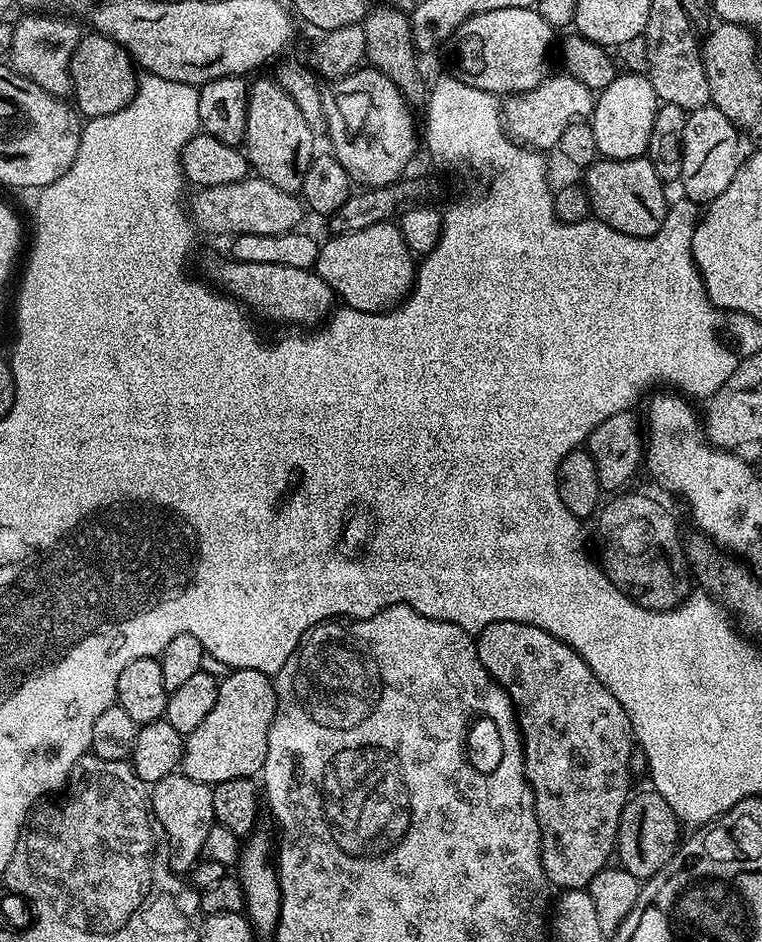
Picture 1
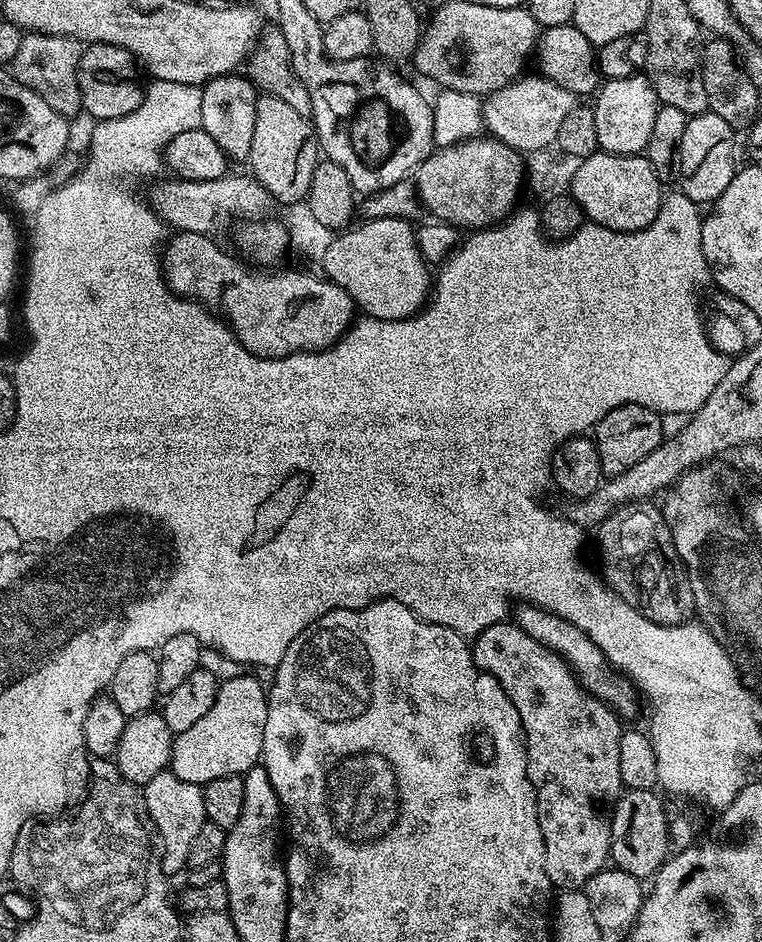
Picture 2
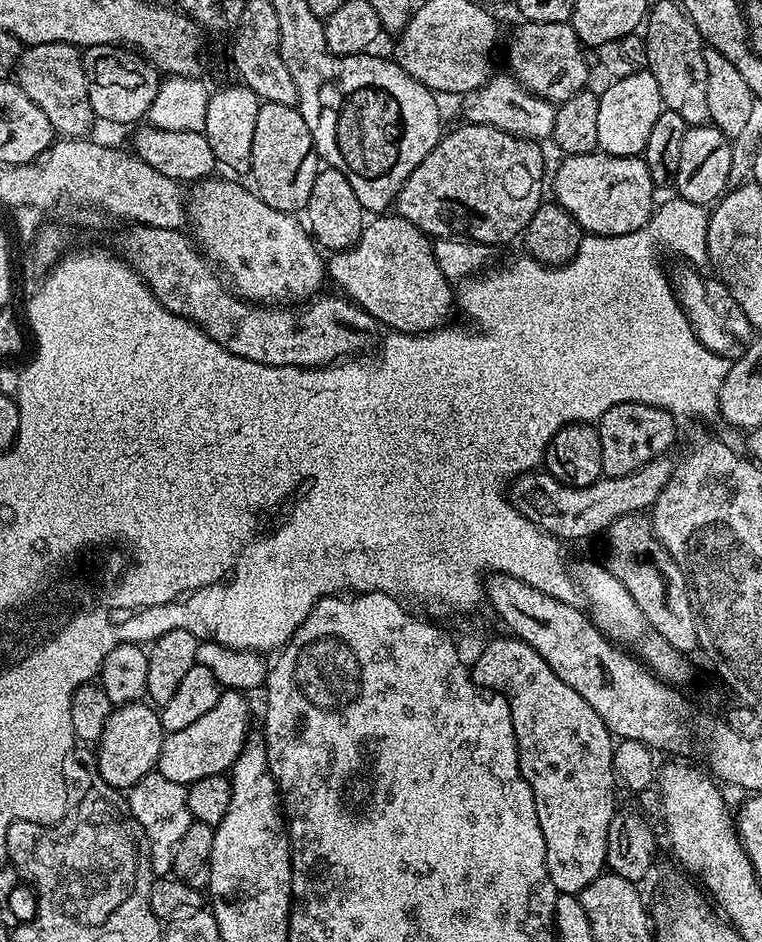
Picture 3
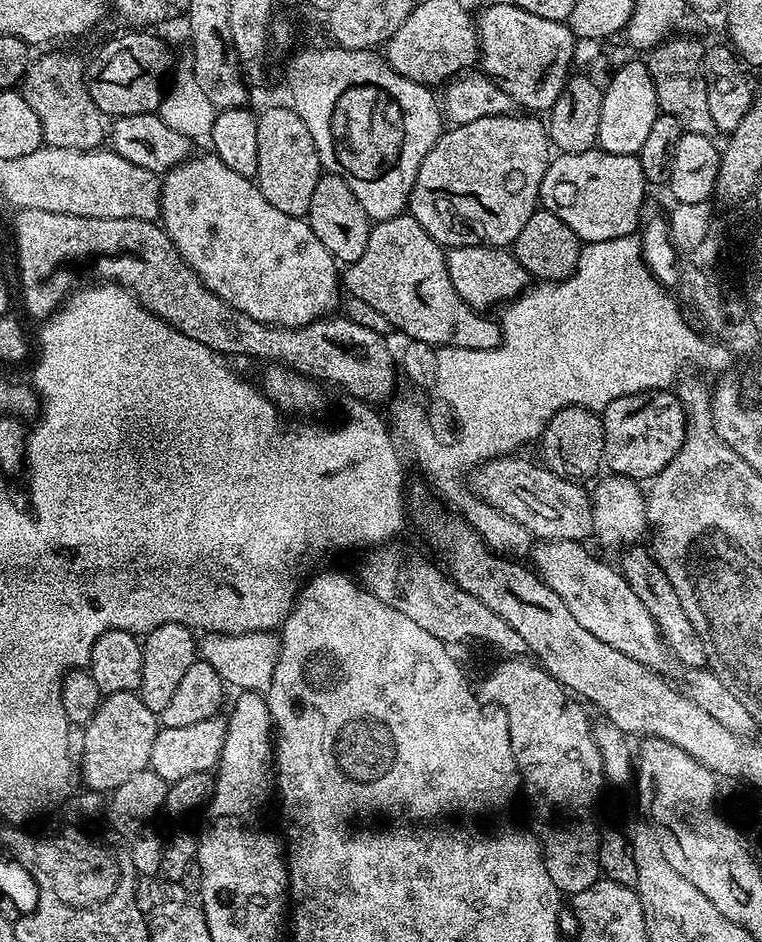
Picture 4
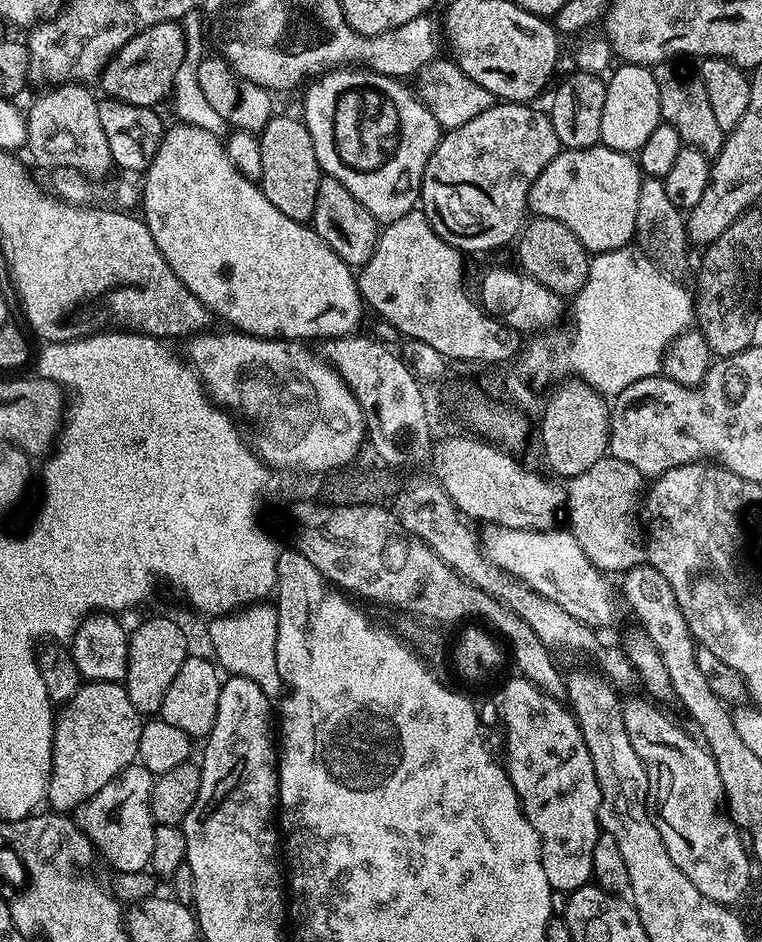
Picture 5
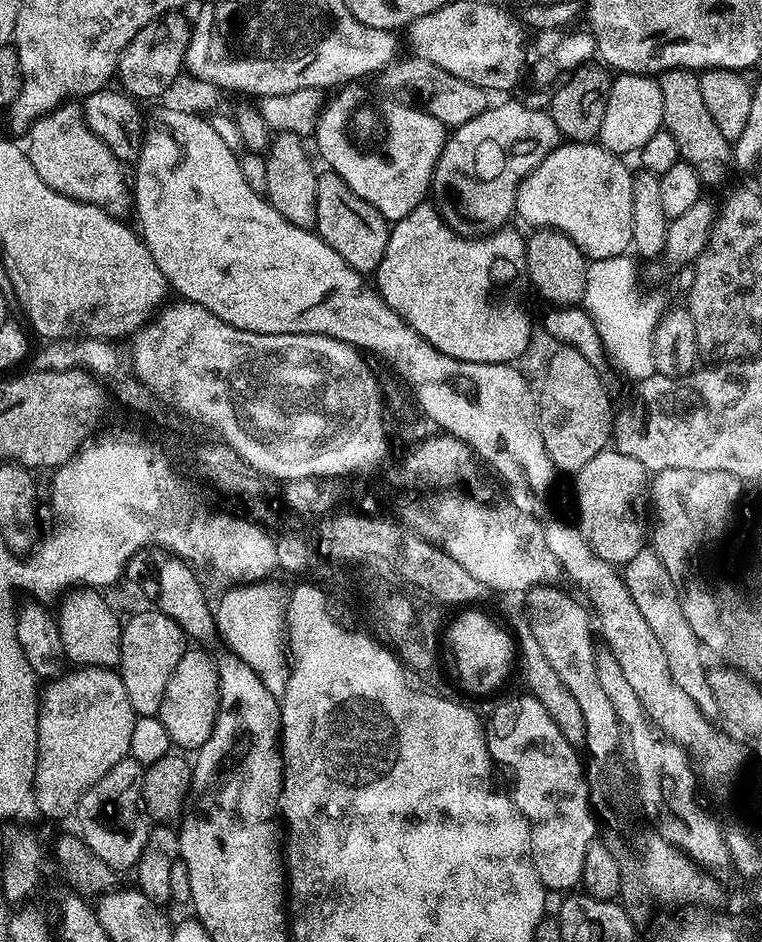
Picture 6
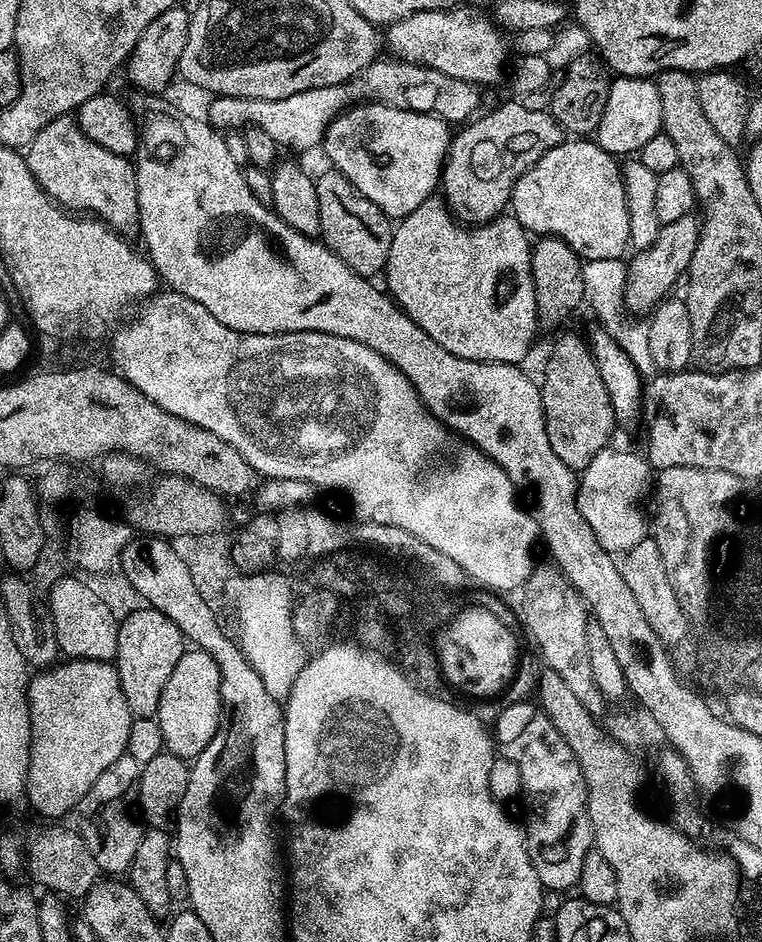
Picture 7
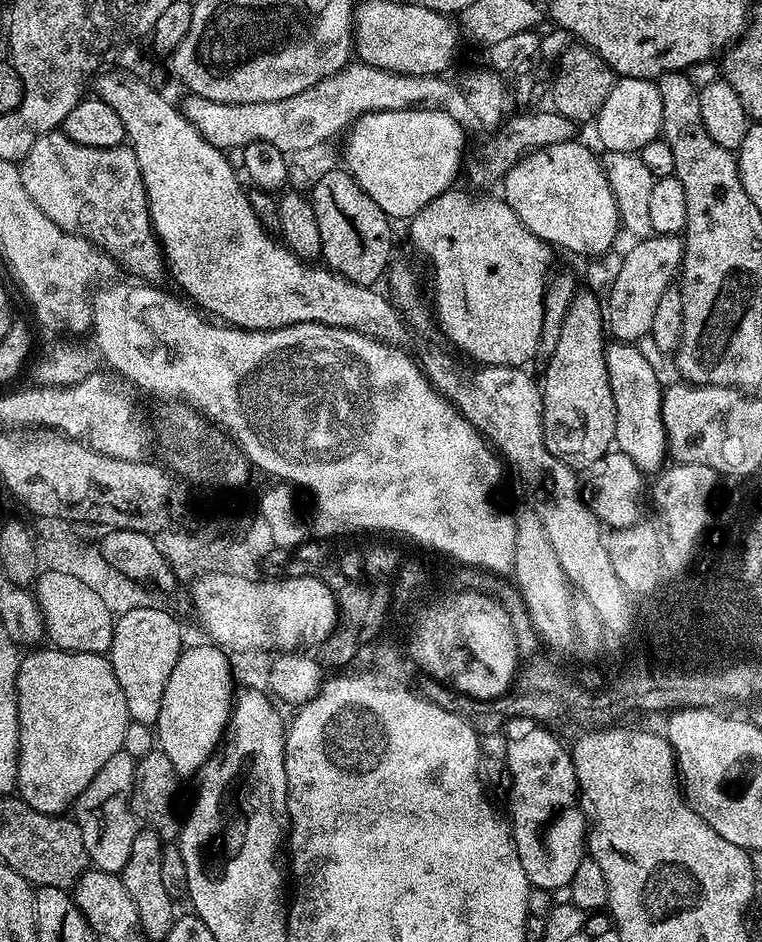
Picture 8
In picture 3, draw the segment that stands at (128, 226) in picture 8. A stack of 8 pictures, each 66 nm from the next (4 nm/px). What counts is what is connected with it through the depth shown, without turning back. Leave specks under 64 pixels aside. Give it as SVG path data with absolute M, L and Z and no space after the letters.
M46 42L25 47L14 73L15 83L20 85L26 98L34 102L50 118L50 126L61 137L84 138L94 125L90 90L84 73L81 49L75 44Z

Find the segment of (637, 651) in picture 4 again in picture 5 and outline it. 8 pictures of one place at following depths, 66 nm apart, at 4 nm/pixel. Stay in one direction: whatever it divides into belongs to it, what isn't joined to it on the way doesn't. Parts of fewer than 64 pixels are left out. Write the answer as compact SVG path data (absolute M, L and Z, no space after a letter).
M494 524L488 527L485 527L486 530L483 529L482 532L482 541L483 541L483 549L487 553L487 556L492 559L499 567L502 568L504 571L508 571L510 575L512 575L514 578L521 581L521 583L526 584L531 588L533 591L535 591L538 595L545 596L546 599L552 599L554 602L558 604L558 606L562 606L564 610L568 614L570 614L570 617L576 619L578 622L582 624L587 624L588 627L590 627L593 630L601 630L600 628L604 628L607 626L607 624L612 624L616 620L616 596L618 600L618 592L616 589L616 592L614 589L612 589L612 584L607 575L605 573L601 572L599 569L597 569L594 566L594 562L590 560L586 556L586 554L583 553L582 548L578 544L578 542L575 540L574 534L569 530L563 530L563 532L560 532L561 530L549 530L547 532L535 532L534 530L524 530L522 528L504 528L500 524Z

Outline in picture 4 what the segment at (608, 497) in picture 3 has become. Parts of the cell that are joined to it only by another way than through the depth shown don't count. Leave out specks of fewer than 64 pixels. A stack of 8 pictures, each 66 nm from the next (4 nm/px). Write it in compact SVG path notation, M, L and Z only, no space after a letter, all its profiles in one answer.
M523 455L499 456L477 464L470 472L470 491L477 500L483 500L491 508L496 508L518 526L527 530L529 537L537 541L578 540L587 541L592 534L591 508L592 498L589 489L583 483L556 476L543 463L523 460Z

